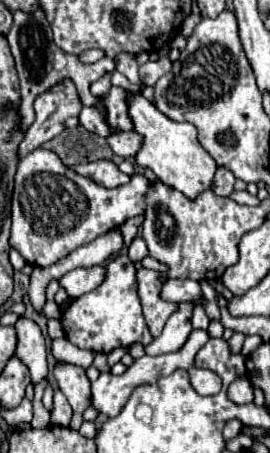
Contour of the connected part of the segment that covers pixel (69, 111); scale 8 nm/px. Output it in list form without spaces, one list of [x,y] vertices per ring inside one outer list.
[[[73,79],[61,81],[57,89],[49,89],[49,93],[41,93],[35,99],[35,121],[29,127],[23,143],[19,145],[19,155],[25,157],[33,149],[41,147],[45,141],[57,137],[65,129],[65,121],[69,117],[77,117],[81,111],[81,99],[75,89]]]

